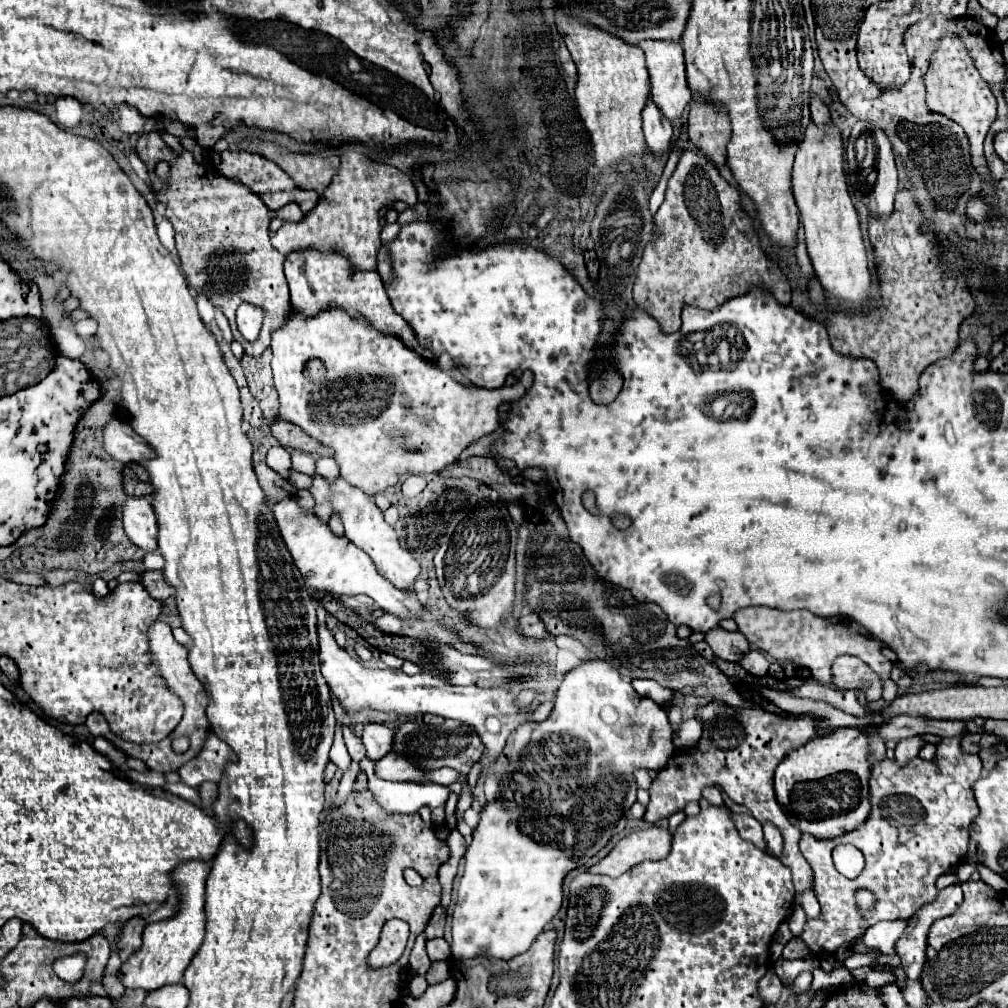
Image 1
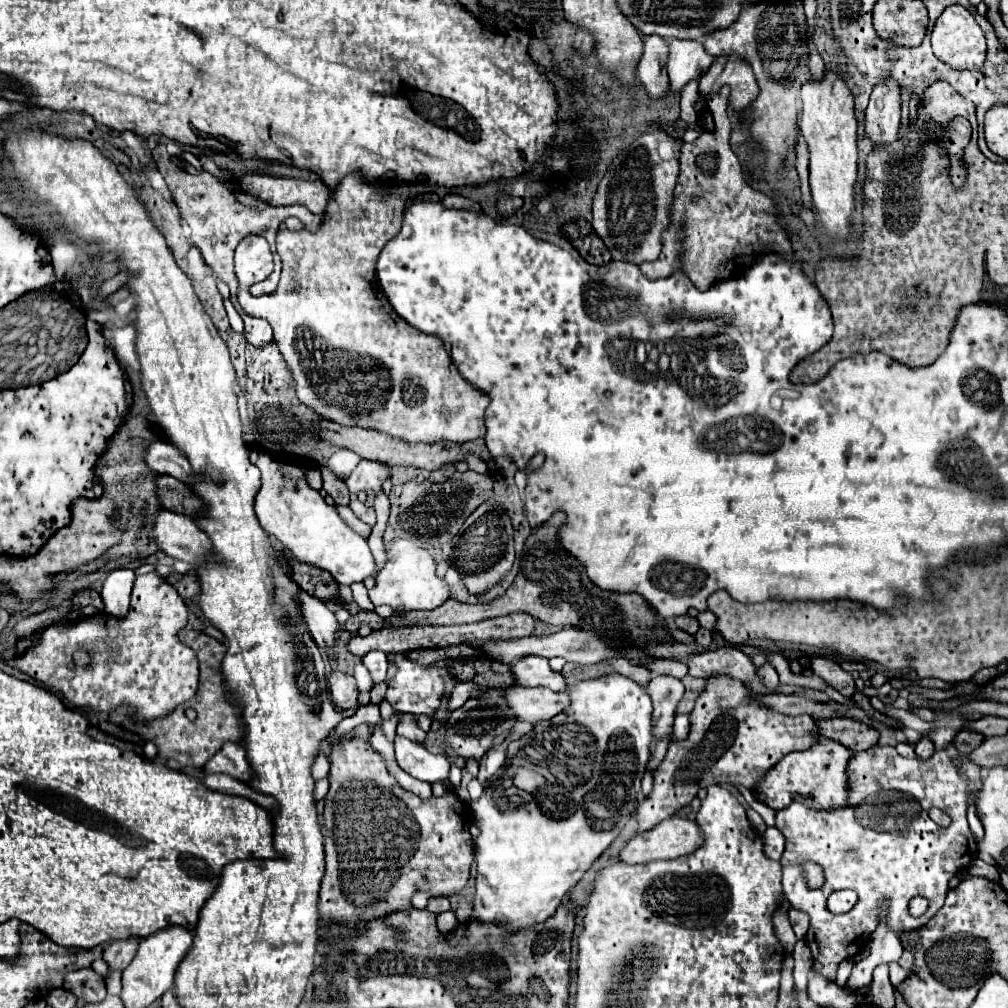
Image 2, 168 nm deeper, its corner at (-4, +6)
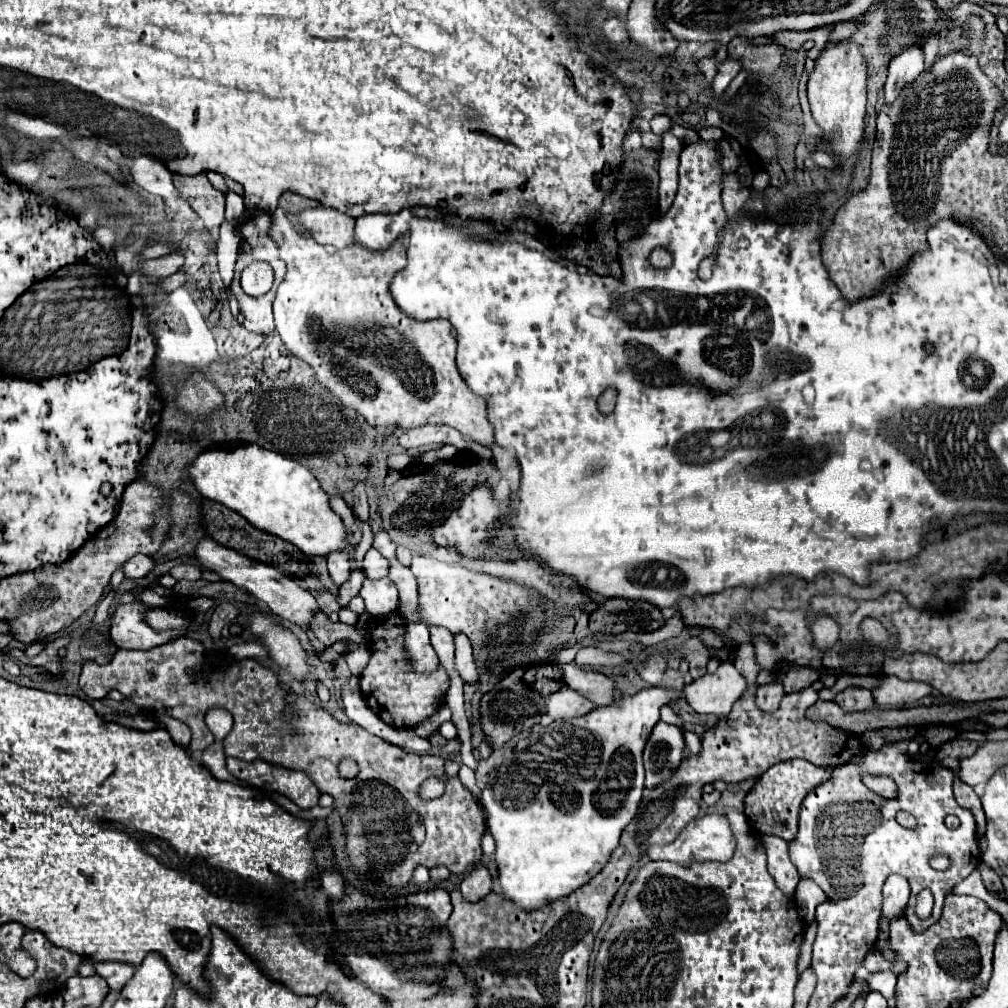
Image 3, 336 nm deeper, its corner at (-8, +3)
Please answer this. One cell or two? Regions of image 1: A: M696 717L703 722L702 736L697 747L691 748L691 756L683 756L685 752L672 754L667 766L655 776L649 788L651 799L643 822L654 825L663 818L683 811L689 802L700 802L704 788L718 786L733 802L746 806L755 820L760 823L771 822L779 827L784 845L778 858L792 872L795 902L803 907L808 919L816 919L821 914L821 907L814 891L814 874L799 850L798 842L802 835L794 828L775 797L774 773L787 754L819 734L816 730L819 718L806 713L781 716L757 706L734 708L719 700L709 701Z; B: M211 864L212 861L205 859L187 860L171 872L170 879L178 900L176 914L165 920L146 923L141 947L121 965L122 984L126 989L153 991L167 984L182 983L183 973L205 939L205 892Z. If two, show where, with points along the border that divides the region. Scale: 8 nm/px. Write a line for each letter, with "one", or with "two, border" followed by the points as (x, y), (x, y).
A: one
B: one

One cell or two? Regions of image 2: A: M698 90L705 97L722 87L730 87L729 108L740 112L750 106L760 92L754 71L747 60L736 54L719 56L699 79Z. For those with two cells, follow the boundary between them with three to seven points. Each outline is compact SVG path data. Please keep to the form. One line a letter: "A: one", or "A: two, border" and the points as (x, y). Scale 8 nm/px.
A: one

